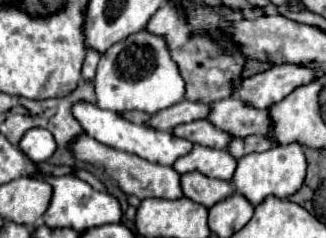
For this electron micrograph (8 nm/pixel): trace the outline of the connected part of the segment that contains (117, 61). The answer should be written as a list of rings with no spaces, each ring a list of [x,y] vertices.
[[[147,30],[131,34],[103,52],[93,84],[99,108],[115,112],[141,110],[147,114],[155,114],[185,98],[183,78],[167,52],[165,40],[161,36],[151,36]]]

